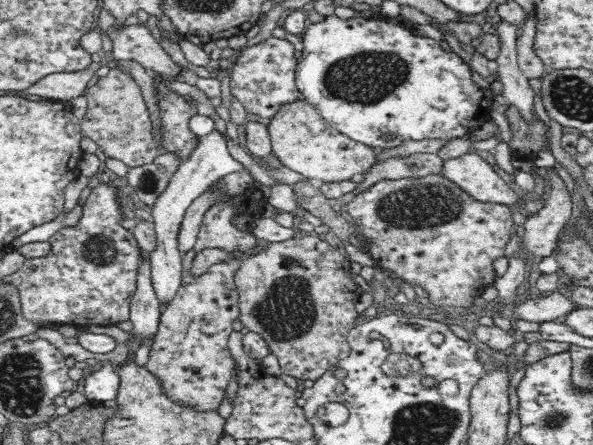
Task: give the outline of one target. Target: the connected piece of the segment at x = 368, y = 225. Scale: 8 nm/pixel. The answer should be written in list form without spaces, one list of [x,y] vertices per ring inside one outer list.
[[[440,174],[416,179],[379,181],[378,183],[367,187],[358,195],[355,195],[350,203],[343,205],[342,210],[346,211],[361,229],[361,233],[363,234],[369,249],[368,256],[374,259],[374,263],[383,269],[394,271],[398,277],[401,277],[412,286],[418,285],[418,287],[422,287],[422,289],[428,291],[428,300],[431,301],[436,310],[453,310],[470,307],[470,305],[472,305],[472,299],[482,295],[482,291],[487,287],[492,286],[492,281],[497,278],[496,275],[494,275],[494,268],[492,268],[493,261],[504,256],[504,249],[506,249],[506,244],[510,241],[510,234],[513,232],[513,227],[515,225],[515,212],[511,206],[476,201],[472,196],[469,196],[468,193],[462,191],[462,188],[459,188],[454,182],[446,179],[446,177]]]

